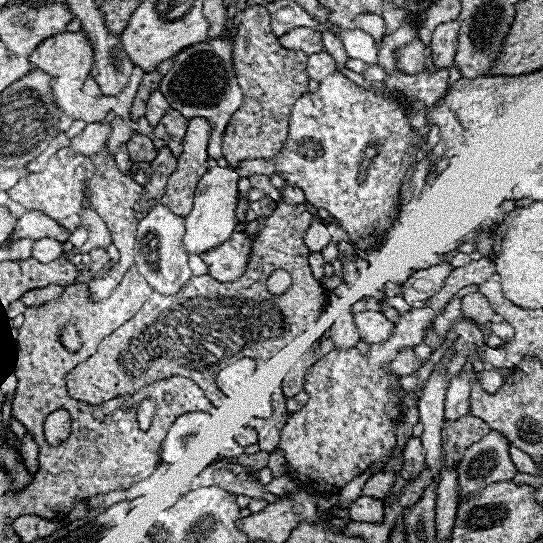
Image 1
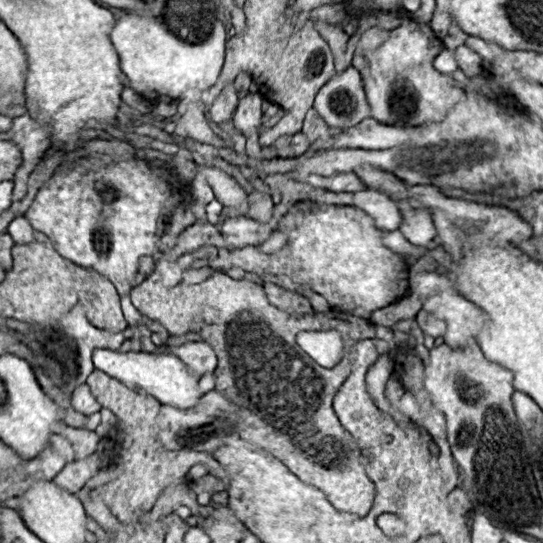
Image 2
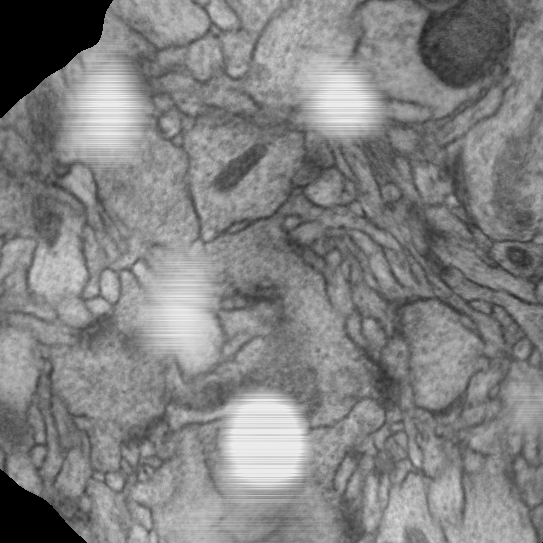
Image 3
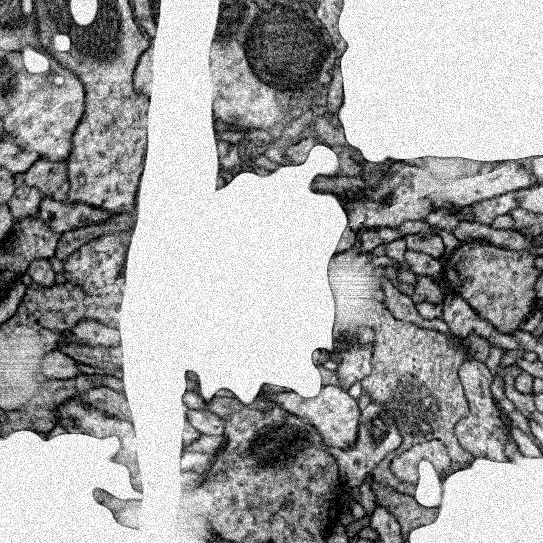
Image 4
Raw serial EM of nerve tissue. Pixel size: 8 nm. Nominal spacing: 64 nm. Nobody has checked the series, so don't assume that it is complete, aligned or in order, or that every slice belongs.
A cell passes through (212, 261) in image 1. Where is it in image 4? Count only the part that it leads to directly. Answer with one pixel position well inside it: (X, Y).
(356, 363)

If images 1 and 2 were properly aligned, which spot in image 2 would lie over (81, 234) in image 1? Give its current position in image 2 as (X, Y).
(176, 508)

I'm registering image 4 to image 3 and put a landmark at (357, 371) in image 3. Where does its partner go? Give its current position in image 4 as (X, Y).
(440, 351)

